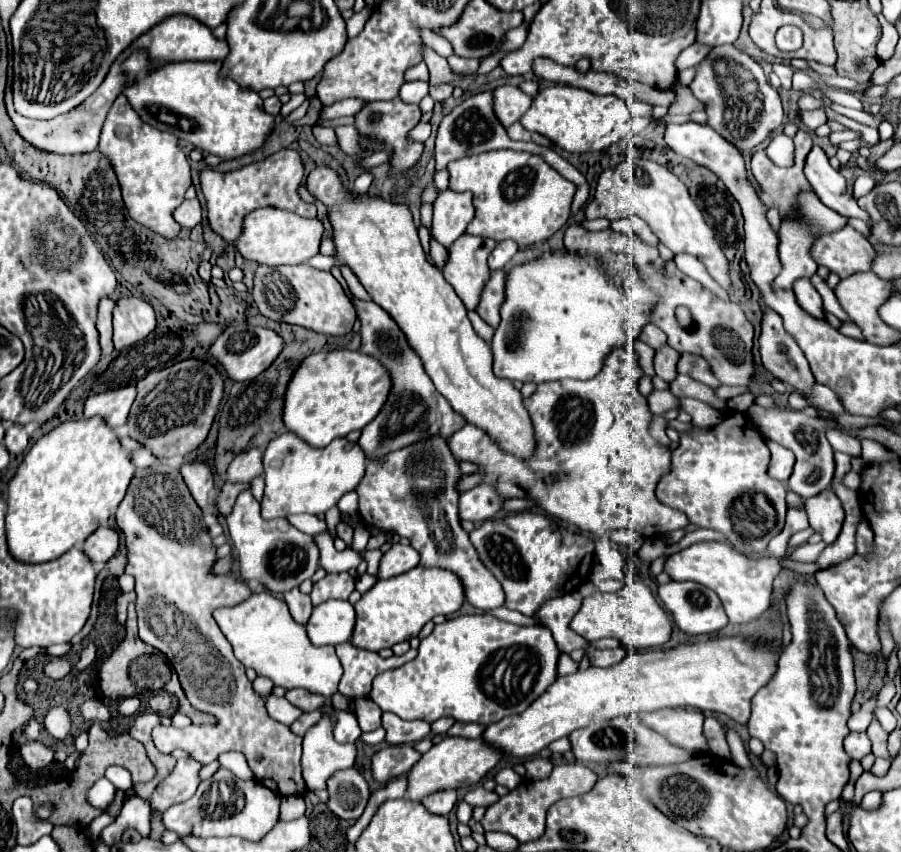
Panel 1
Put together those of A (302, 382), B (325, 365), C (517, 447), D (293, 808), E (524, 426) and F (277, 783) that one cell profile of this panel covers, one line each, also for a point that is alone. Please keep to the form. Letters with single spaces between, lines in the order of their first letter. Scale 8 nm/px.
A B
C E
D
F

